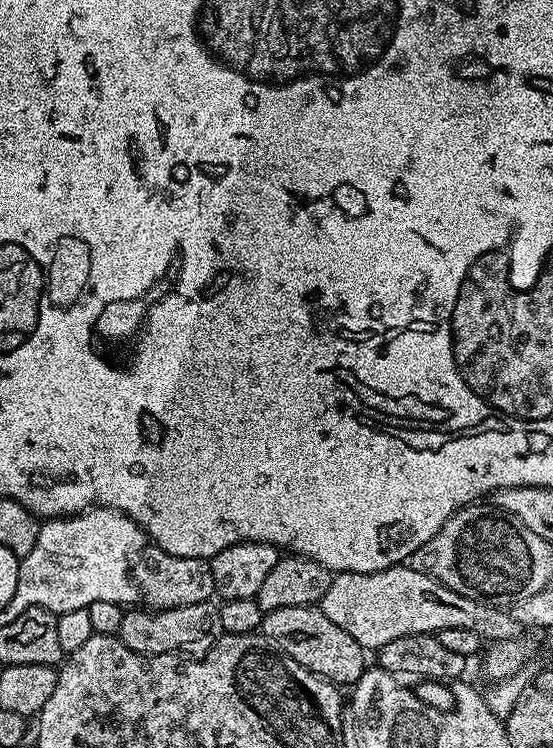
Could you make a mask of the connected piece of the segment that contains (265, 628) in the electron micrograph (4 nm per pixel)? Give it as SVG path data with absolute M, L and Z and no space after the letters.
M282 606L282 610L263 613L259 631L268 639L269 644L280 649L285 656L294 658L306 670L318 674L337 686L355 686L366 670L364 656L366 649L354 642L342 626L330 622L326 614L316 606Z

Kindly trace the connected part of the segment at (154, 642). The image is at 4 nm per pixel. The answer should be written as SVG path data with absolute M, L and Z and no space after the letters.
M206 600L177 608L132 611L136 610L125 611L118 635L127 648L143 656L175 652L188 658L199 658L209 652L220 641L221 636L225 635L219 607Z

